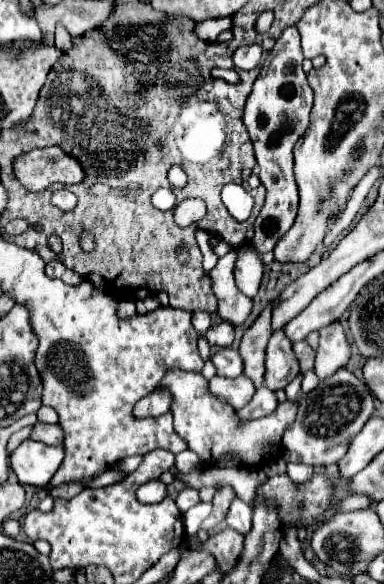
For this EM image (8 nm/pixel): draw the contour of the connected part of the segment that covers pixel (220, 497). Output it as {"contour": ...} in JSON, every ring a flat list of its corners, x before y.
{"contour":[[218,486,216,488,216,494,214,494,214,500,212,500,212,514,204,520,202,528,204,530,212,530,214,526,218,526,226,514,228,514,228,508,230,508,230,502,234,500,234,490,230,486]]}

